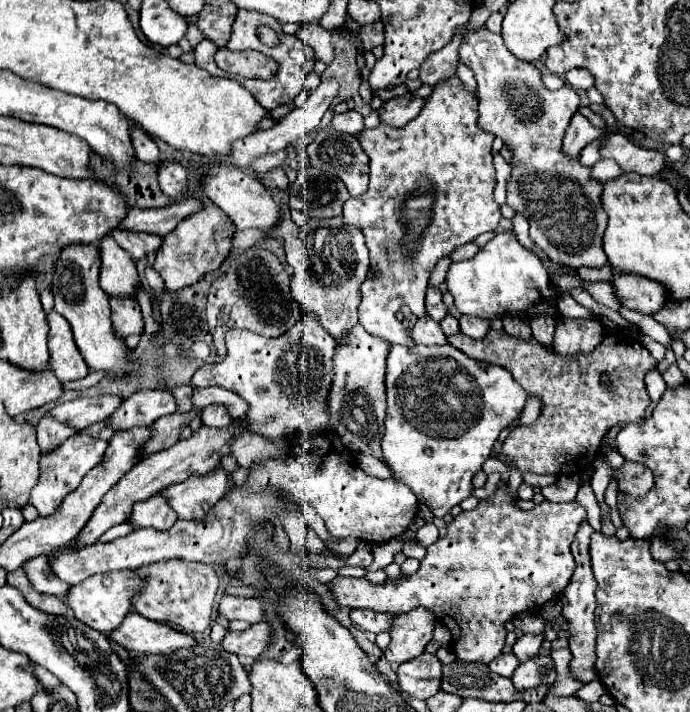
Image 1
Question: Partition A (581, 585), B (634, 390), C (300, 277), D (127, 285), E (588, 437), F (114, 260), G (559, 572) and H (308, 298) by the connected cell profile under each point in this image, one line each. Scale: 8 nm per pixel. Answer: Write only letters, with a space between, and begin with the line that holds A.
A
B E
C H
D F
G

